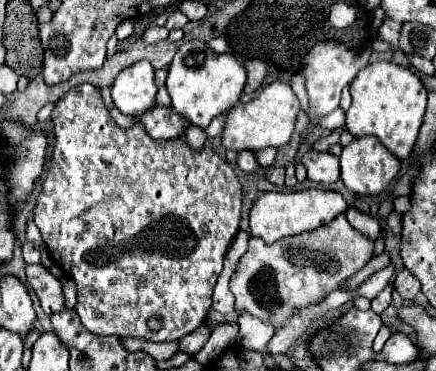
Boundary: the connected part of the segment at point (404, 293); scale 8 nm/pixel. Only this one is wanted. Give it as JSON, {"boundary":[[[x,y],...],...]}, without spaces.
{"boundary":[[[400,270],[400,272],[396,274],[394,288],[396,288],[396,292],[398,292],[404,300],[412,300],[412,298],[420,292],[420,282],[418,282],[408,270]]]}

